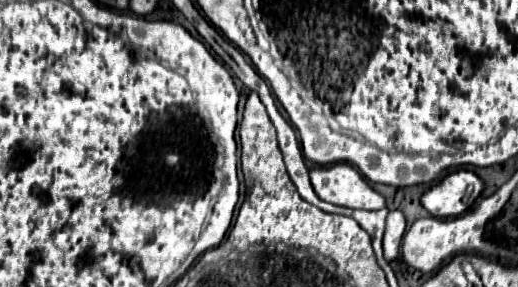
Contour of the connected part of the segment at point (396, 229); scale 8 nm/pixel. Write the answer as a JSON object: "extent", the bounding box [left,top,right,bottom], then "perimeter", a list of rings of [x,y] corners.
{"extent":[383,211,405,261],"perimeter":[[[389,211],[385,237],[383,237],[383,251],[385,251],[387,261],[397,259],[399,249],[401,249],[403,233],[405,233],[405,217],[403,217],[403,213],[401,211]]]}

